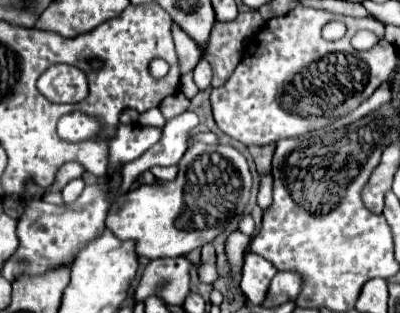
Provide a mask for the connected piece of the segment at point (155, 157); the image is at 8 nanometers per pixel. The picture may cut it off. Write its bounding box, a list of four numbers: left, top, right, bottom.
[123,111,199,191]

